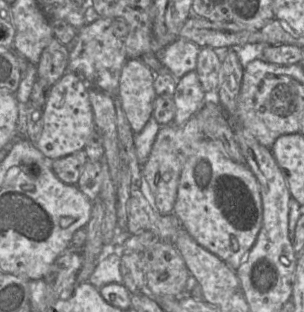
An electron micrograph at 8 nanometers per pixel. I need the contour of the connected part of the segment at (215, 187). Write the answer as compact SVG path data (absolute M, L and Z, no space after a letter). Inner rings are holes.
M203 138L192 149L181 171L173 214L199 245L236 270L262 226L260 187L245 163L232 161L212 141Z

